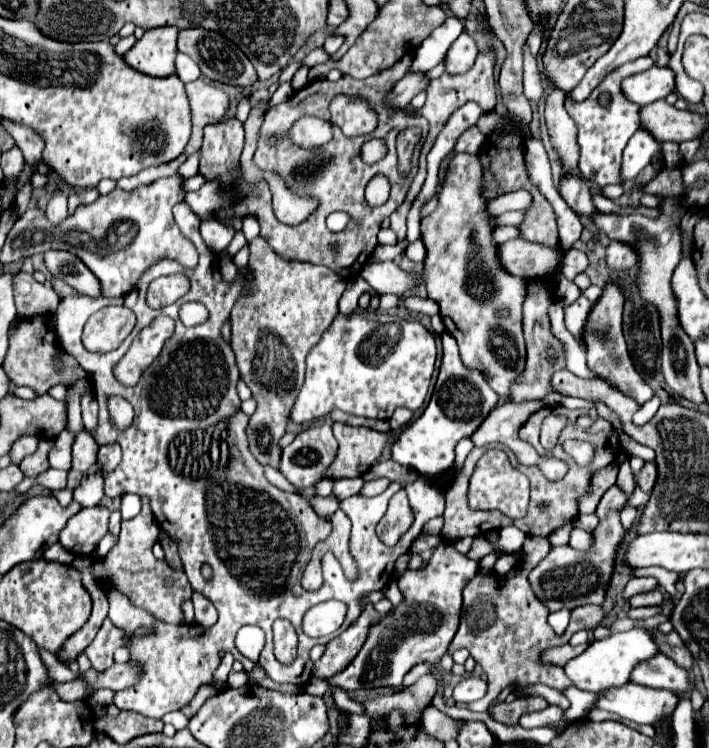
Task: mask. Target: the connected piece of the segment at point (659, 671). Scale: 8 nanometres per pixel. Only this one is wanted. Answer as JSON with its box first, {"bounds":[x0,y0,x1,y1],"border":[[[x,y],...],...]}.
{"bounds":[631,655,689,695],"border":[[[659,655],[659,657],[639,665],[639,669],[635,669],[631,679],[637,685],[661,687],[661,689],[669,689],[669,691],[679,693],[679,695],[689,691],[689,673],[687,673],[687,669],[675,665],[675,661],[665,657],[665,655]]]}

